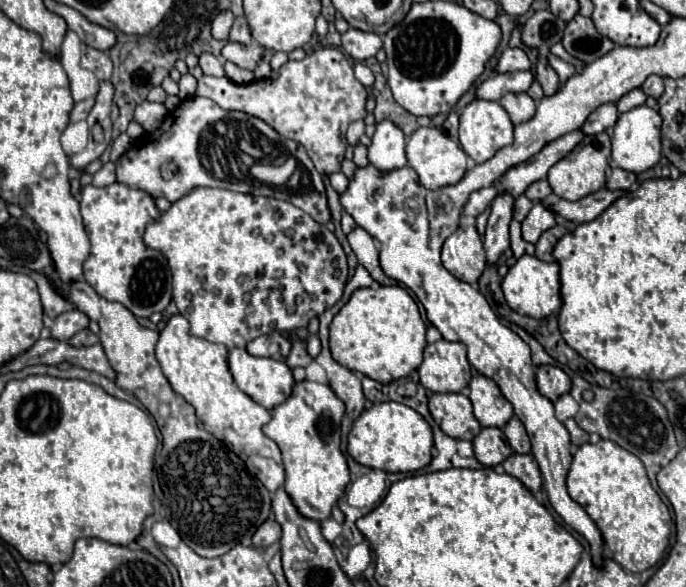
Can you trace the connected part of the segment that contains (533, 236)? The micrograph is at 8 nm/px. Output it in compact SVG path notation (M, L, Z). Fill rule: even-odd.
M535 203L533 209L529 211L529 215L521 223L521 237L527 243L535 245L535 241L541 237L541 233L551 229L553 225L555 225L555 215L543 203Z

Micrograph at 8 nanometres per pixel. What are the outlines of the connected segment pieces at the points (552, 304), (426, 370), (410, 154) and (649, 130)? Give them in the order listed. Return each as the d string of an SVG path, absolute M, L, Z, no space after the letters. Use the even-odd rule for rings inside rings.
M523 255L509 269L501 287L503 287L509 307L521 315L543 319L561 309L561 283L559 283L559 265L557 263L545 263L545 261L539 261L537 257Z
M445 339L427 345L419 375L421 385L433 393L457 393L465 389L471 379L467 347Z
M421 127L417 129L407 141L407 161L409 167L419 175L419 183L425 189L439 189L445 185L455 185L463 179L467 167L467 155L463 149L443 131L437 127Z
M647 105L621 113L613 127L611 143L613 143L611 155L613 165L631 173L641 173L655 167L661 159L661 115L655 109L649 109Z

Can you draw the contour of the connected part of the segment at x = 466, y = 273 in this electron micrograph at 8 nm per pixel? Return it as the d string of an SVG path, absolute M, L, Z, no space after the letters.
M475 225L459 227L443 245L443 265L449 273L465 283L475 283L487 261L483 241Z

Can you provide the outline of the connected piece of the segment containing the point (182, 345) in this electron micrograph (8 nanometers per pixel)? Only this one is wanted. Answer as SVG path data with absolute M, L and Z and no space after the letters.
M173 315L161 331L161 337L155 345L155 357L173 391L183 395L185 401L195 407L201 427L223 441L235 455L239 455L247 469L271 493L275 493L285 481L285 471L277 443L263 435L263 425L271 421L271 413L235 385L227 365L229 349L225 345L215 345L193 337L189 333L189 321L183 315Z

